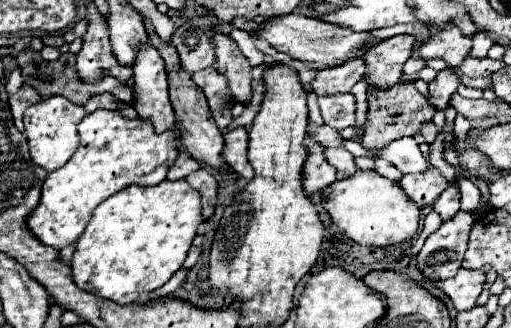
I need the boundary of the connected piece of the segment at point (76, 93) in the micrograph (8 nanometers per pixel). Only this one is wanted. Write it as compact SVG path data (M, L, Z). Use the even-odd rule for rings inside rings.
M26 48L24 52L18 54L16 60L18 60L20 70L24 72L24 82L30 84L30 86L34 86L44 100L50 98L50 96L62 94L62 96L66 96L68 100L72 100L74 104L80 104L80 106L82 106L90 96L102 94L102 92L110 92L114 98L118 98L118 100L130 104L130 88L128 88L126 84L120 84L114 76L110 76L110 72L106 72L106 74L102 76L102 80L98 80L98 82L82 82L82 78L80 78L78 72L76 72L76 54L72 54L72 52L66 52L66 54L62 54L58 60L48 62L48 60L42 60L40 52L36 52L36 50L32 50L32 48Z

